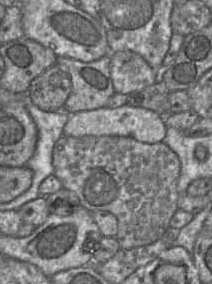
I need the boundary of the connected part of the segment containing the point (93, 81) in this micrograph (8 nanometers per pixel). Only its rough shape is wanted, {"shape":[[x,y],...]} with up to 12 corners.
{"shape":[[110,54],[93,62],[58,58],[72,91],[63,110],[105,107],[115,93]]}

